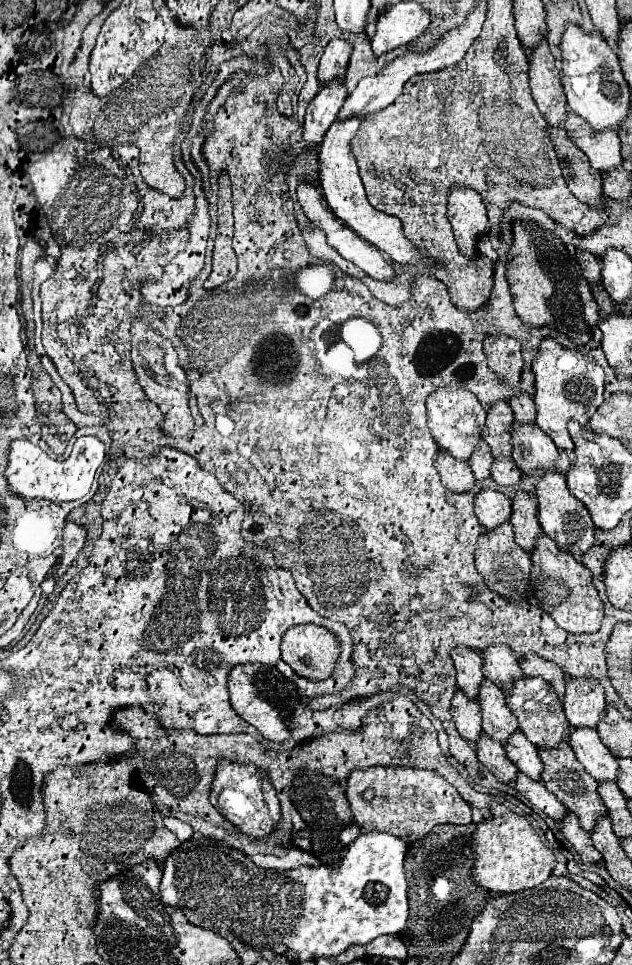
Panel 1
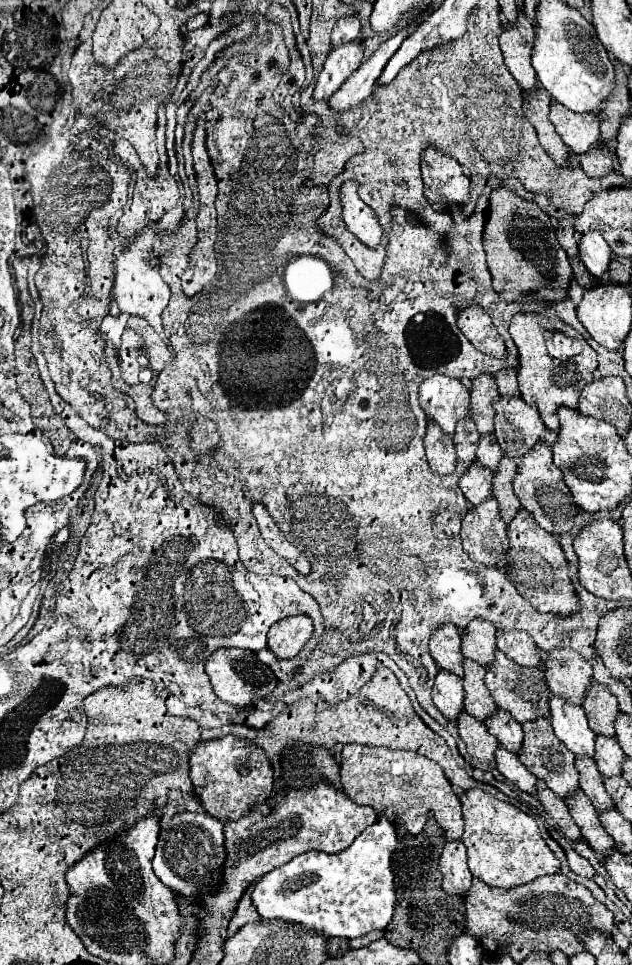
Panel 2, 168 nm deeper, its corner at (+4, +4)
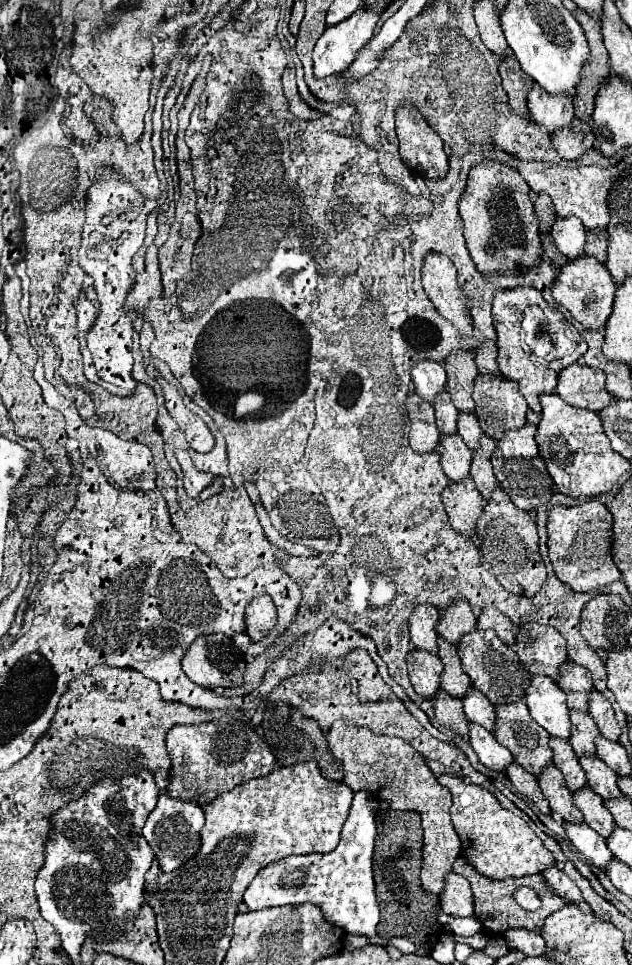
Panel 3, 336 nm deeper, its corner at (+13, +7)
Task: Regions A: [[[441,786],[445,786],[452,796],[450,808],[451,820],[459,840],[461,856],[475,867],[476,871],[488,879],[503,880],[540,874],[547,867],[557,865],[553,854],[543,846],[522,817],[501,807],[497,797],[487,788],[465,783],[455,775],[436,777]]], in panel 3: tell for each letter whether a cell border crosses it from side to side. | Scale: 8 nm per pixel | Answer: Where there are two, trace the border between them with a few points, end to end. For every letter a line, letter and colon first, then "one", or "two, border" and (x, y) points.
A: one

